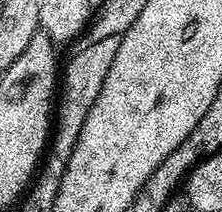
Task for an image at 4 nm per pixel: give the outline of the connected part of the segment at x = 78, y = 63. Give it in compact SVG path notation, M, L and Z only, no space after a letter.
M120 36L103 37L101 40L85 42L85 47L62 67L62 90L58 95L58 106L55 108L54 134L46 151L42 165L50 165L48 173L64 171L68 164L70 153L78 141L78 133L82 133L82 125L86 121L86 113L94 105L98 93L102 91L102 81L106 81L106 73L110 73L110 65L118 53Z

